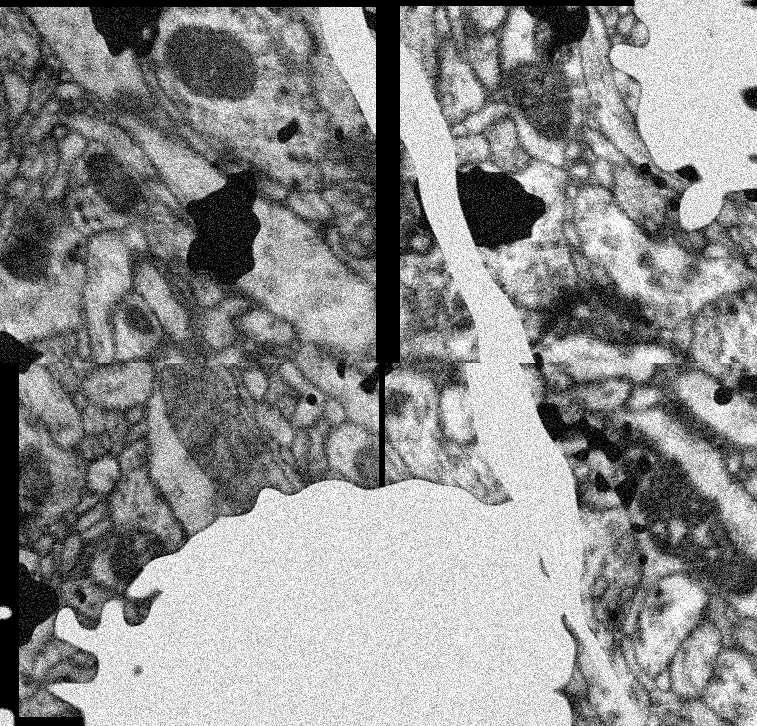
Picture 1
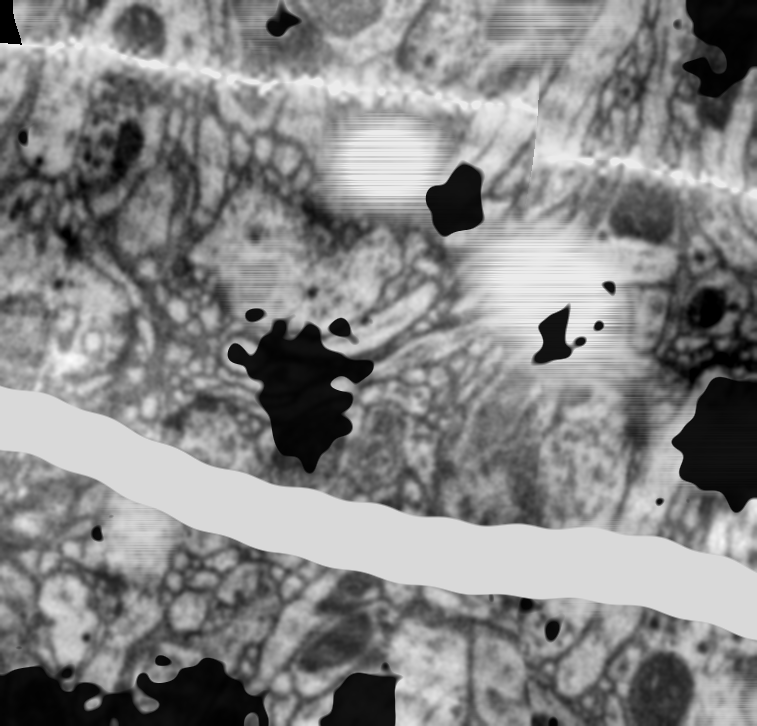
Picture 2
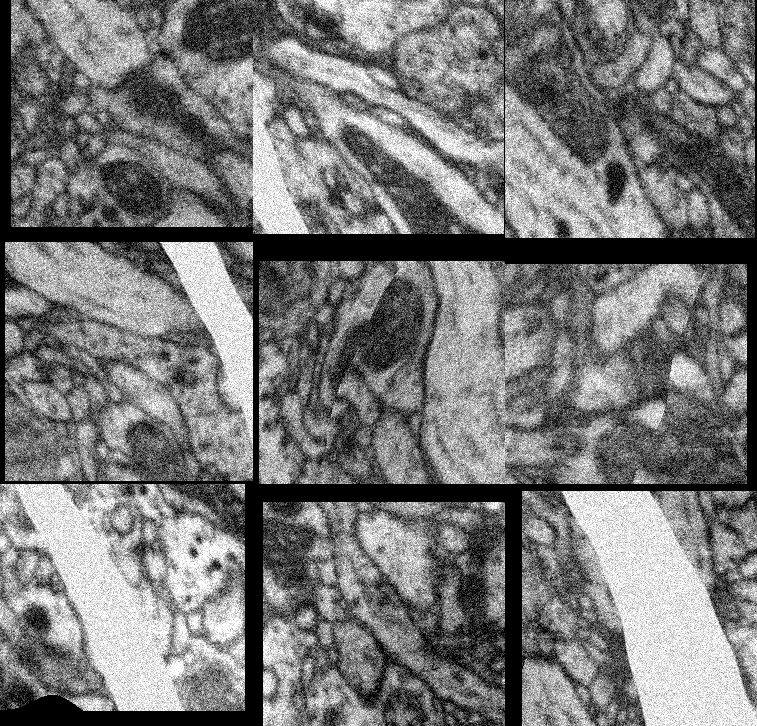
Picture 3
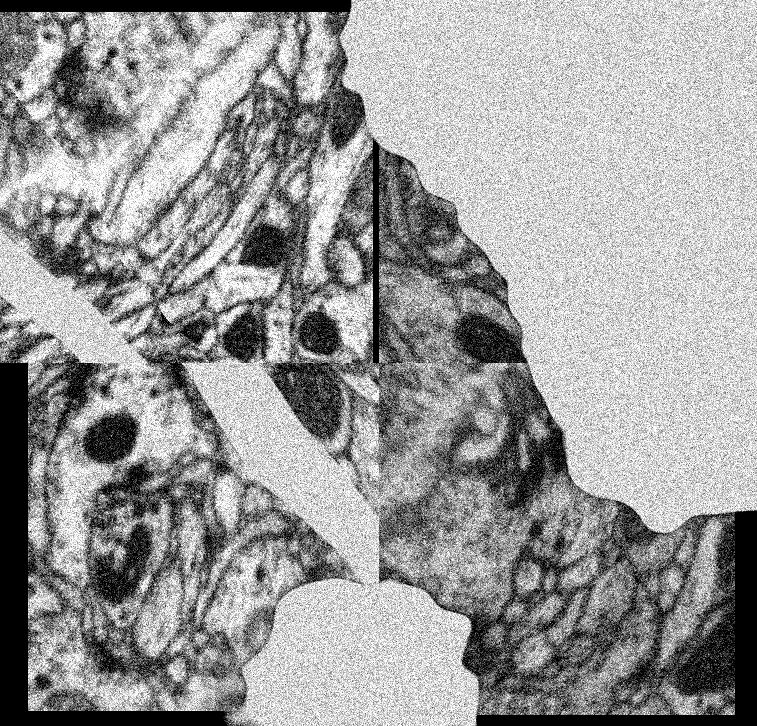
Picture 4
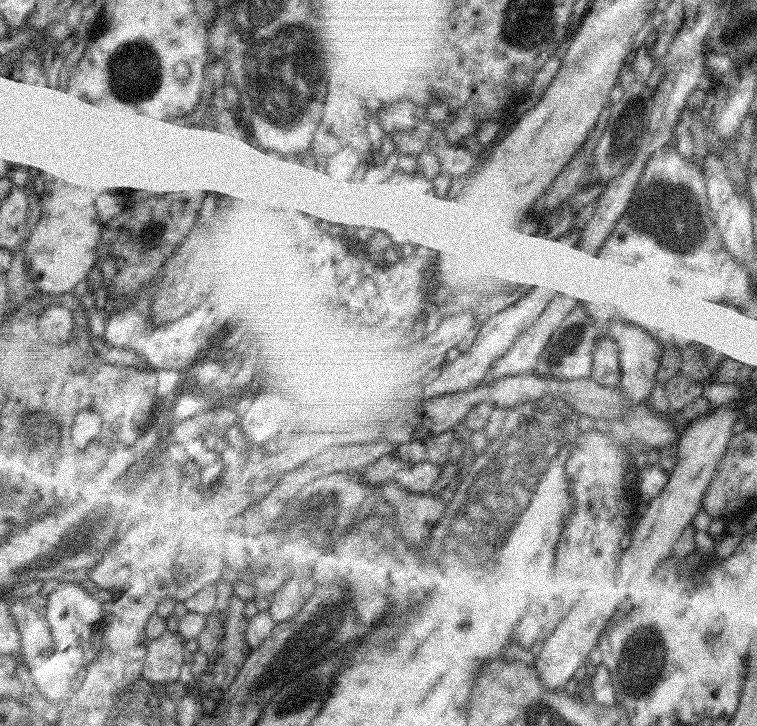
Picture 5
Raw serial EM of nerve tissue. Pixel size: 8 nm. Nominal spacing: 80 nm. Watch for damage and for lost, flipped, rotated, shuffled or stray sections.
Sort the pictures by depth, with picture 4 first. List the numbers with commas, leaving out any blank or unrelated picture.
4, 2, 5, 1, 3

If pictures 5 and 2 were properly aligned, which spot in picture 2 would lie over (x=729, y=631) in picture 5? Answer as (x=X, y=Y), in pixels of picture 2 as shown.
(x=749, y=672)

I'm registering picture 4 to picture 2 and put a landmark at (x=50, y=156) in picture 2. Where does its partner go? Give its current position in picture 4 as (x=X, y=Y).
(x=68, y=573)

